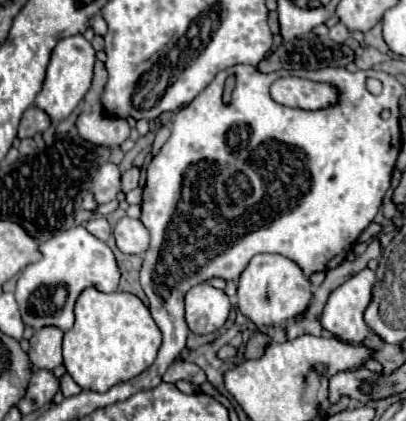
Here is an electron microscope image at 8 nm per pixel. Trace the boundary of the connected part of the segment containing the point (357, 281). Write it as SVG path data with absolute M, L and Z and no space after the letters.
M362 269L360 273L356 273L354 277L350 277L346 283L342 283L338 289L334 289L328 295L328 301L324 305L322 311L322 327L326 331L330 331L334 337L340 337L340 341L350 343L350 345L362 345L366 335L370 333L370 327L364 321L364 311L368 309L370 301L372 301L372 287L376 281L376 273L372 269Z

